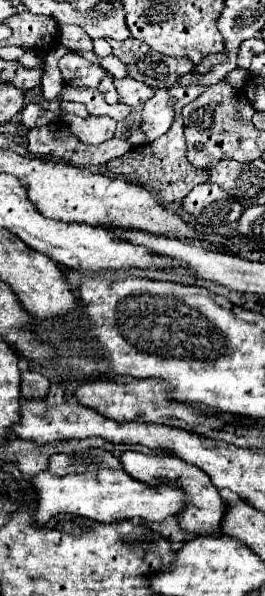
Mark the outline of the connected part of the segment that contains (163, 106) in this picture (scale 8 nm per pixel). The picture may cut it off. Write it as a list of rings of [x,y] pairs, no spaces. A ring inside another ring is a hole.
[[[156,90],[156,96],[144,104],[142,118],[148,142],[154,142],[162,134],[166,134],[176,118],[174,106],[170,102],[170,90]]]

